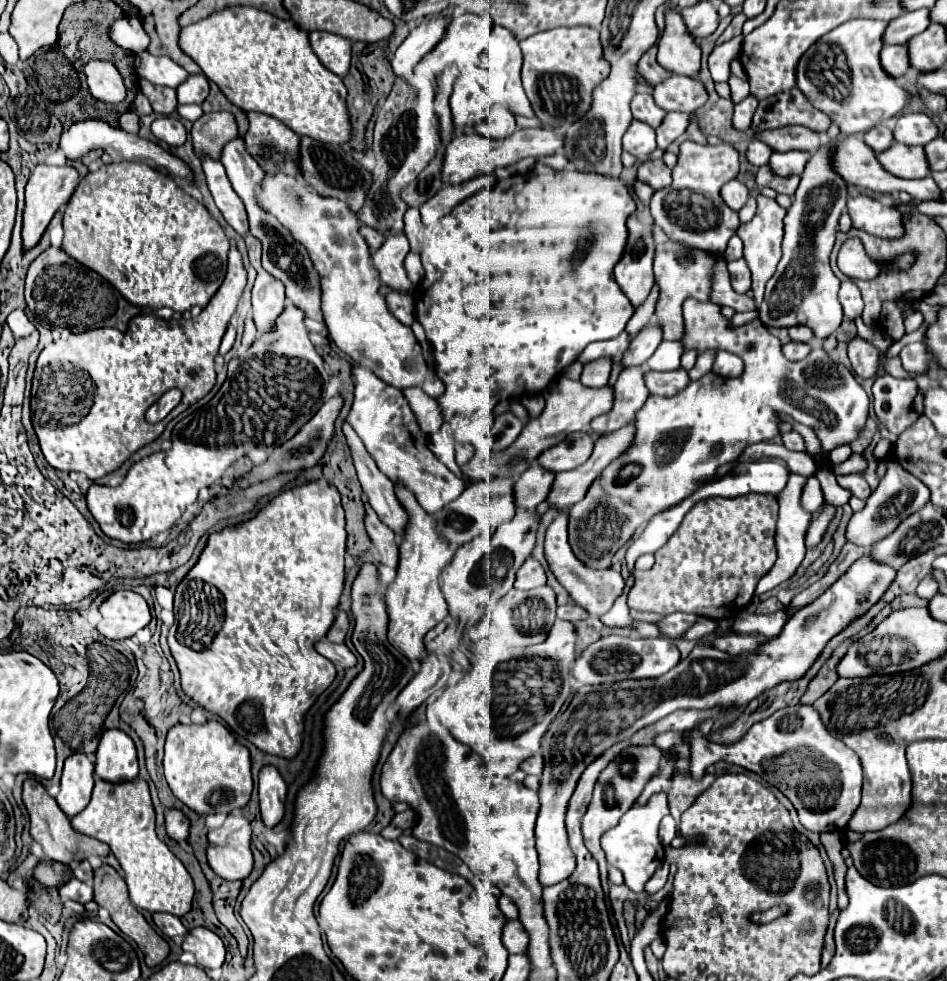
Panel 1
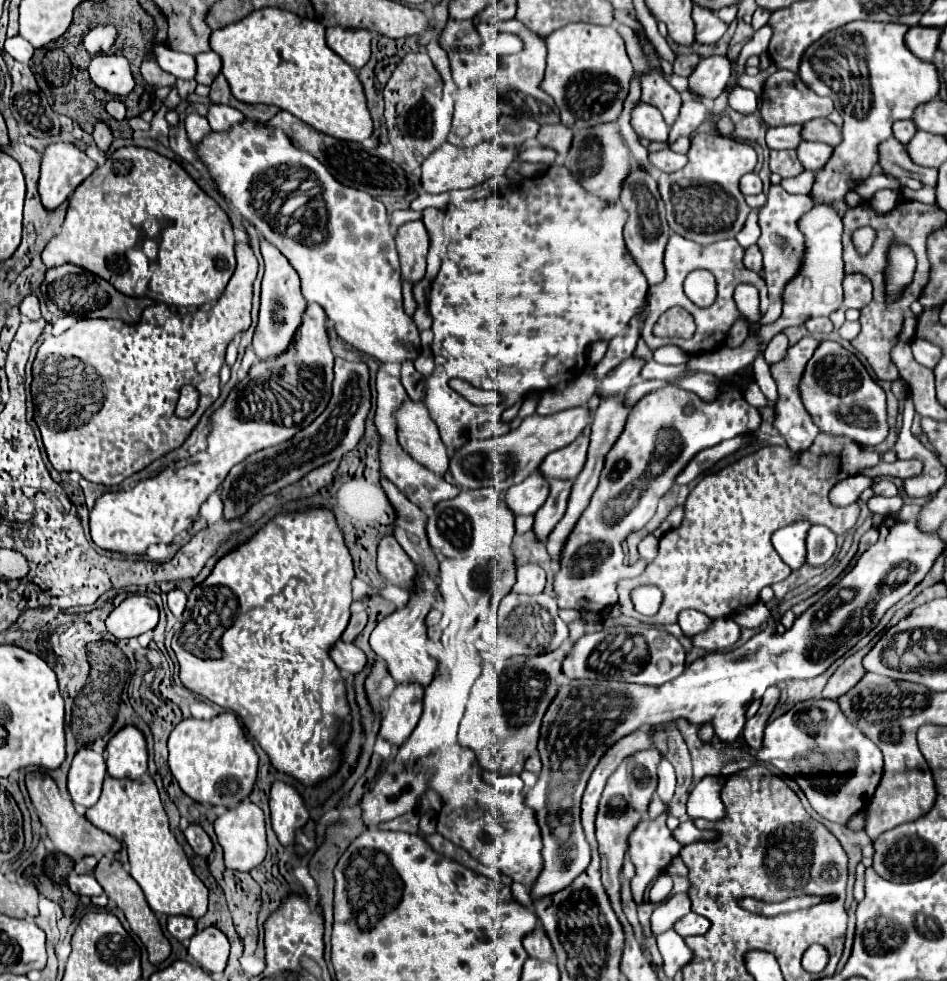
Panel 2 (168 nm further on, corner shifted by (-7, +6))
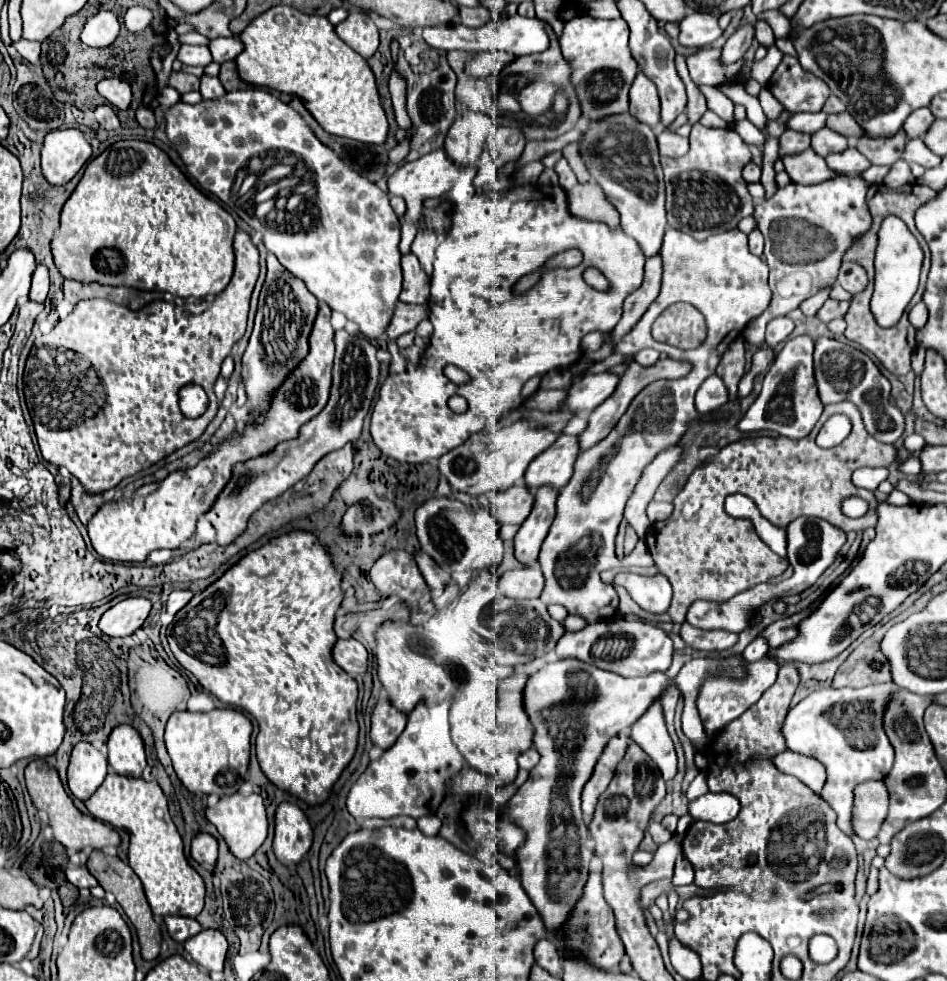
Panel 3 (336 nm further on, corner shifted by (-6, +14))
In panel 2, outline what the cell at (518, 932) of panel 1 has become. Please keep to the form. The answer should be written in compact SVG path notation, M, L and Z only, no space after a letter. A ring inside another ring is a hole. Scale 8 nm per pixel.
M536 927L532 933L526 933L522 945L524 945L524 949L528 951L528 955L534 957L534 959L550 961L550 959L554 957L552 943L548 941L548 935L544 933L542 927Z

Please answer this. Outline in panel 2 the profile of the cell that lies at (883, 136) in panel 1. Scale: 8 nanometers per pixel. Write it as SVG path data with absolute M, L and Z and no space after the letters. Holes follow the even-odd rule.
M908 119L908 121L896 121L892 125L892 131L894 131L894 137L906 145L912 139L912 135L916 133L916 127L914 127L912 119Z

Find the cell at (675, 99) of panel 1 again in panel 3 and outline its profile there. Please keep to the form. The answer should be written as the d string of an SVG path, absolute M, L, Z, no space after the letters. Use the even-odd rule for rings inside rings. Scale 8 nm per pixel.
M751 23L741 25L741 27L727 39L727 43L725 43L725 47L723 47L723 53L721 53L721 61L723 61L725 65L729 65L729 63L735 63L735 61L743 59L745 51L751 47L753 39L755 39L755 27L753 27Z

